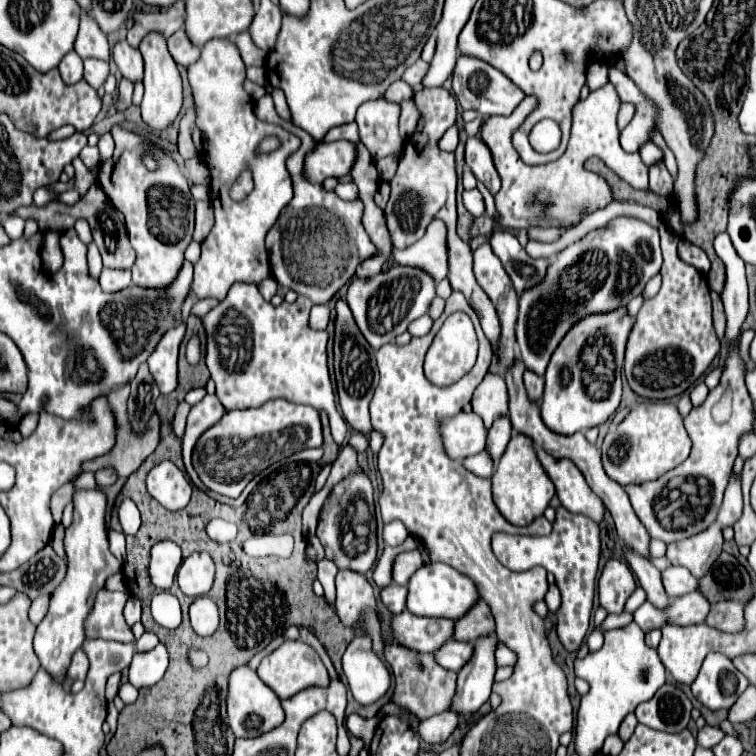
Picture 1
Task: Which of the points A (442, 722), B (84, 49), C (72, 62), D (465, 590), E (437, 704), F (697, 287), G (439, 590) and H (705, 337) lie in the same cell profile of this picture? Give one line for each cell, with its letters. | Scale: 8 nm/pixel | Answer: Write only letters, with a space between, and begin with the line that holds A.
A
B
C
D G
E
F H

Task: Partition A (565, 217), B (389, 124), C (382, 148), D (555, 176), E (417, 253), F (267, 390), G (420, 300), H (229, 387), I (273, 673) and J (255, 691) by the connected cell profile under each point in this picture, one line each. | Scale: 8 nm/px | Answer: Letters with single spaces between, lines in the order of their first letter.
A D
B C
E
F H
G
I
J

